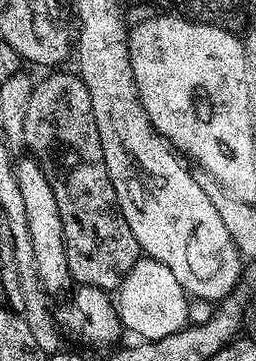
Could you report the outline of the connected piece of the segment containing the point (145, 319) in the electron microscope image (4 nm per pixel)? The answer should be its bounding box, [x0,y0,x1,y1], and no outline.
[116,256,192,342]

